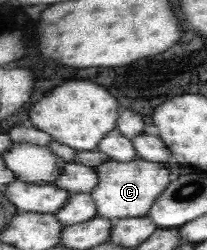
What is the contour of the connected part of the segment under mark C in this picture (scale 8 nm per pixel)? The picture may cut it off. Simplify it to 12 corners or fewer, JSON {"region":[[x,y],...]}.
{"region":[[140,158],[97,165],[98,216],[148,215],[171,182]]}

